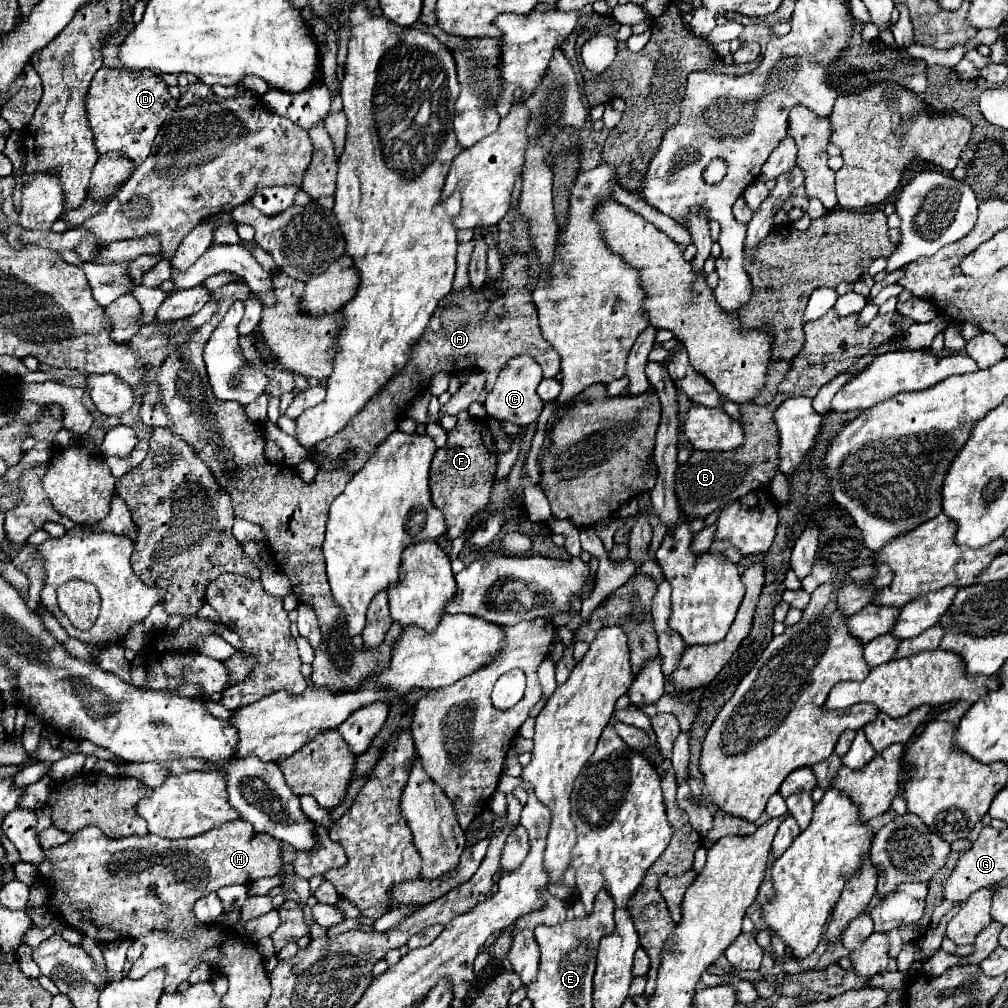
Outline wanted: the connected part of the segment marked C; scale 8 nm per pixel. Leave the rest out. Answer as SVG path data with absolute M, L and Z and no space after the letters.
M525 355L517 357L517 359L511 359L503 367L503 371L501 371L501 375L499 375L493 391L487 393L487 399L485 399L485 411L487 411L487 415L493 417L493 419L497 419L497 421L509 421L509 423L519 425L519 427L535 423L539 419L541 411L543 411L543 405L545 405L539 399L539 395L535 393L535 389L541 383L541 379L543 379L541 367L535 363L535 359L525 357Z

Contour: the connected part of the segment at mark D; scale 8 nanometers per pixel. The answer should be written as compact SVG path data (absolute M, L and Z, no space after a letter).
M101 67L95 73L87 95L87 115L95 135L97 151L100 155L108 151L121 151L135 165L141 165L151 151L151 143L157 131L161 129L167 115L175 109L175 105L177 101L169 95L161 75L151 71L129 75L125 71Z

